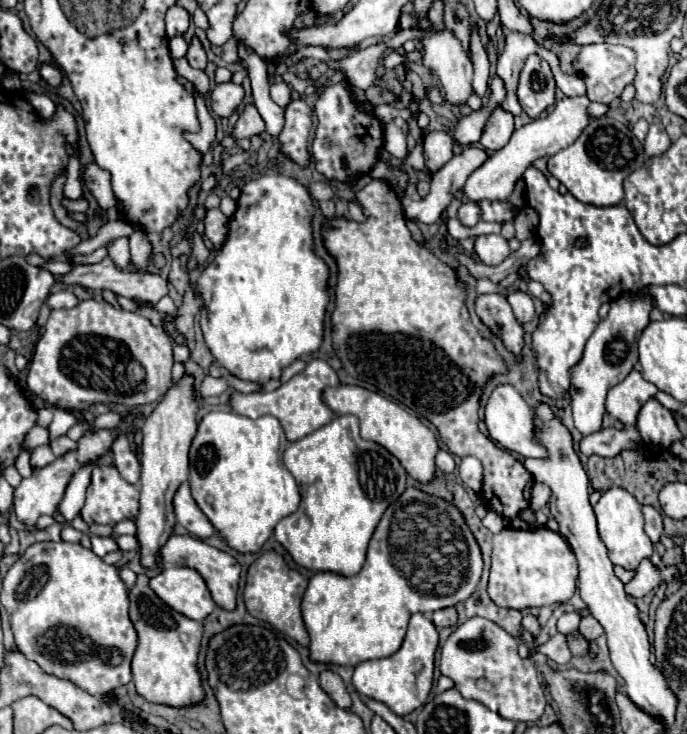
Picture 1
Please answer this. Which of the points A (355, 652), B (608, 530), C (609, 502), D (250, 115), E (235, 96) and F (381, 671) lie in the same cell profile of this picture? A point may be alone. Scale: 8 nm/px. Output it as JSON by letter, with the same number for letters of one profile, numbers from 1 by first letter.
{"A":1,"B":2,"C":2,"D":3,"E":4,"F":5}

